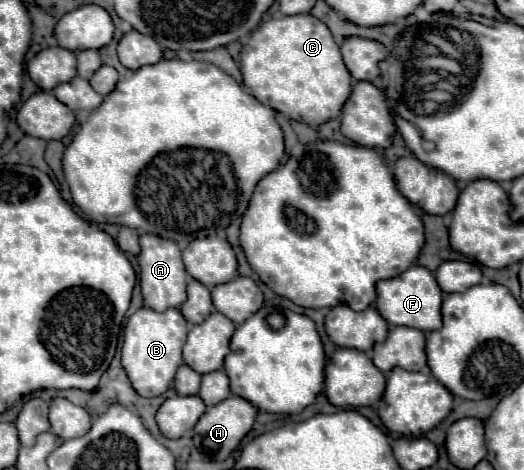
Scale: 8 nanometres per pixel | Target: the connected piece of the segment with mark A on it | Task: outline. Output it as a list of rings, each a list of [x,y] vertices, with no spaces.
[[[140,235],[140,287],[144,303],[154,311],[166,311],[168,307],[180,307],[186,301],[186,271],[182,265],[180,249],[170,239],[160,239],[154,235]]]

